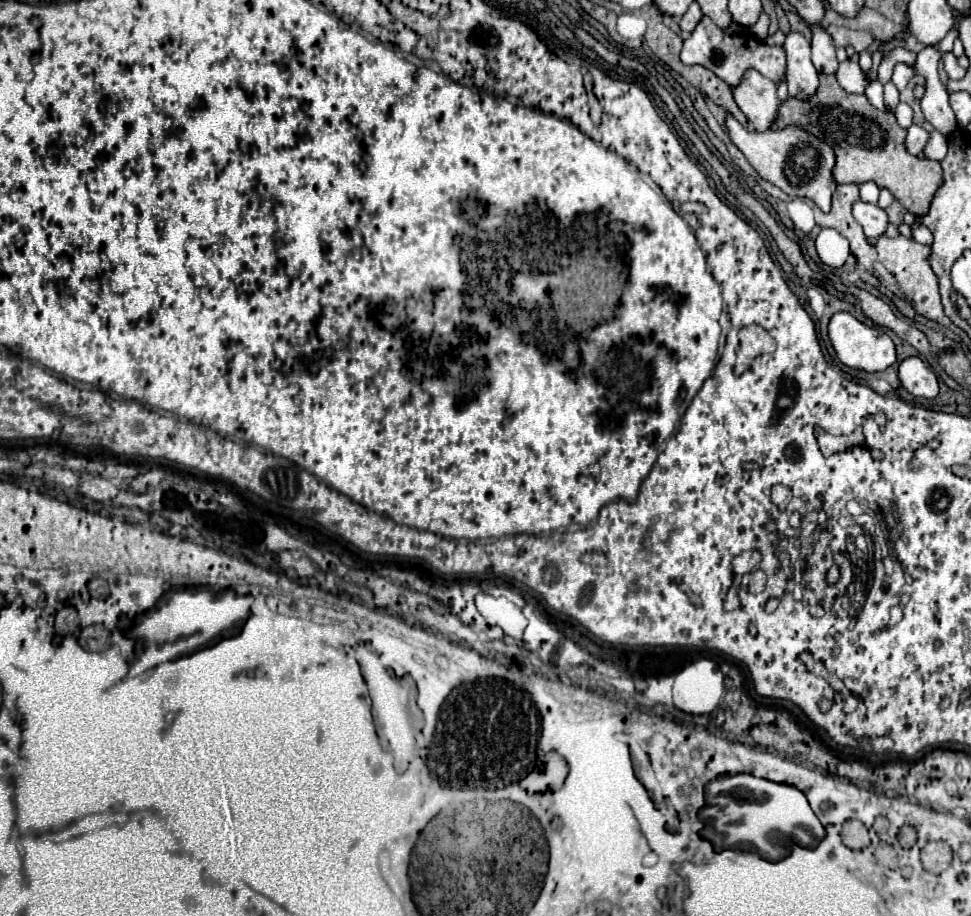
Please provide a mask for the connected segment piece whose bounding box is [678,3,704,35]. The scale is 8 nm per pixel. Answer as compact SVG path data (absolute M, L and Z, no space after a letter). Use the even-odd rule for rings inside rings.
M692 3L690 9L688 9L680 19L678 19L678 25L680 25L680 29L688 35L688 33L692 33L692 29L696 29L696 25L700 23L702 17L704 17L704 15L702 15L698 3Z

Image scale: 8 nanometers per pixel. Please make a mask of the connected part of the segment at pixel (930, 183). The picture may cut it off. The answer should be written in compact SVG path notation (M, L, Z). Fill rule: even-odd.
M820 73L820 87L816 95L808 101L798 101L790 97L782 103L778 119L772 129L782 129L786 125L800 125L806 131L822 137L836 153L834 179L838 183L866 183L874 181L878 187L890 189L890 193L916 215L928 213L928 205L942 181L942 167L938 161L922 161L906 151L906 129L896 123L892 111L878 111L868 103L864 95L846 93L834 75ZM822 109L822 127L820 127Z

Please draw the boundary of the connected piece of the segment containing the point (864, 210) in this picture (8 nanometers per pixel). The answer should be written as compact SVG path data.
M864 201L854 203L854 217L862 225L864 235L870 245L876 245L876 241L884 235L886 227L890 223L888 215L882 207L872 205L872 203L864 203Z

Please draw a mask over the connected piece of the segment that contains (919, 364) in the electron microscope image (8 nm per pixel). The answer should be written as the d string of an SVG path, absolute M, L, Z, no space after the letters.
M908 357L898 367L902 387L914 397L934 399L938 395L938 379L920 357Z

